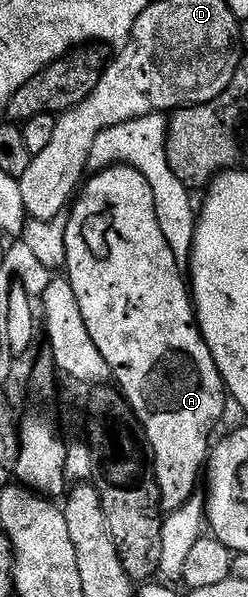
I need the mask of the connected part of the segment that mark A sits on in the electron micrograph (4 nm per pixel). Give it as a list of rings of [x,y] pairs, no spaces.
[[[114,165],[111,169],[99,169],[85,178],[80,192],[69,206],[68,216],[64,222],[66,226],[64,247],[67,248],[64,273],[69,280],[73,294],[76,295],[80,315],[84,315],[84,327],[88,327],[88,335],[92,335],[92,343],[96,343],[100,355],[104,355],[104,363],[108,363],[111,378],[115,382],[118,380],[117,388],[130,404],[130,409],[134,412],[134,420],[144,434],[145,444],[152,454],[154,482],[158,484],[158,500],[161,508],[166,511],[179,509],[188,503],[190,497],[195,496],[197,489],[194,488],[198,485],[198,476],[201,473],[203,476],[207,468],[208,458],[212,452],[210,436],[213,435],[214,428],[217,427],[218,420],[221,419],[222,412],[226,409],[226,401],[228,405],[228,394],[220,371],[216,367],[216,359],[212,359],[212,351],[198,329],[198,314],[194,311],[192,293],[188,288],[183,266],[179,265],[176,255],[172,255],[172,247],[168,247],[168,239],[164,239],[164,231],[160,231],[160,223],[156,215],[156,199],[152,199],[152,187],[148,187],[148,179],[144,179],[140,171],[127,165]]]

